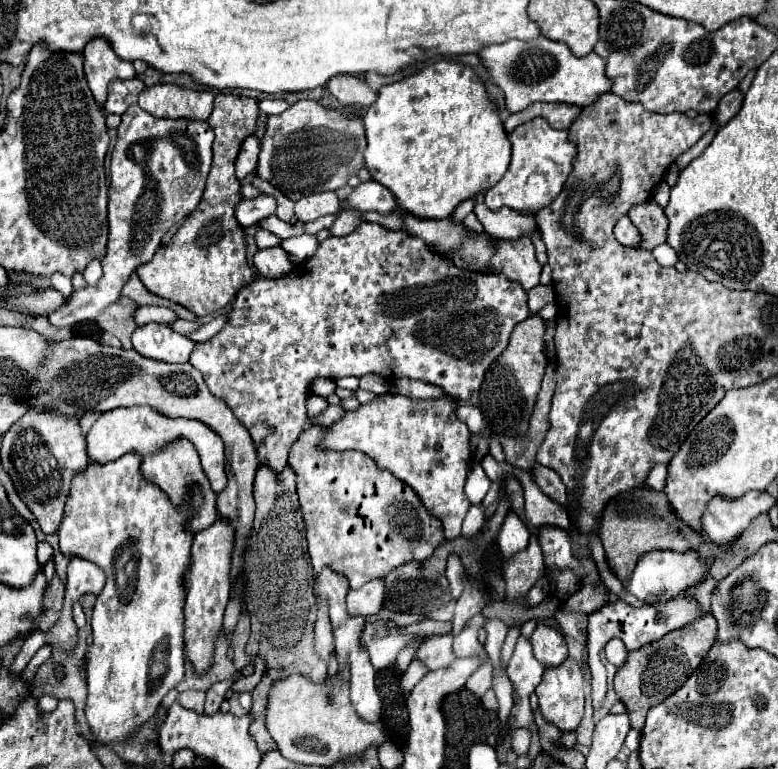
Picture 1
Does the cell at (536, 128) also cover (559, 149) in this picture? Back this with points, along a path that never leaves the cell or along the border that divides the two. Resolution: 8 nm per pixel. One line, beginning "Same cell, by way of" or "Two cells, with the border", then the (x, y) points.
Same cell, by way of (544, 144), (556, 153)

